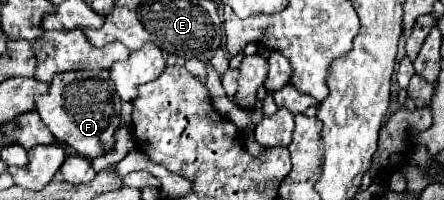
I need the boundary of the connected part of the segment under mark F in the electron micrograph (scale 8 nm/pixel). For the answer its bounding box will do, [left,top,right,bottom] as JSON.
[36,70,122,160]

